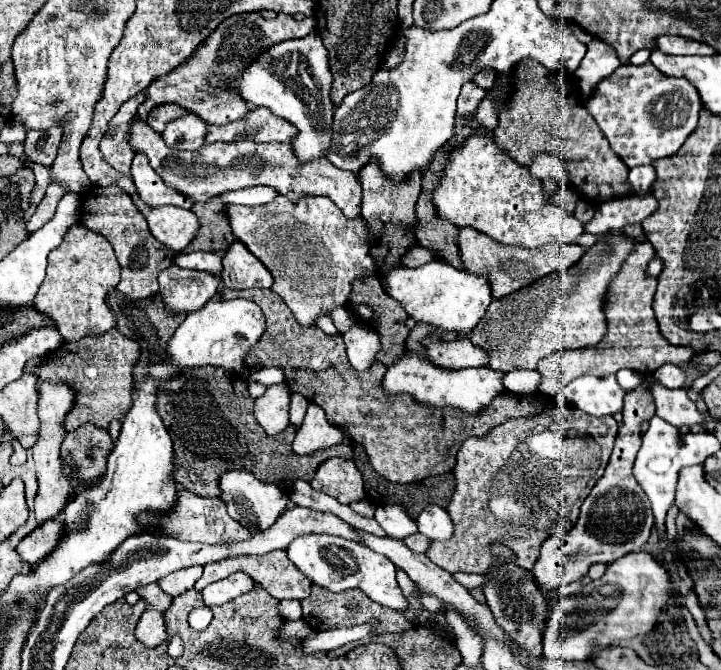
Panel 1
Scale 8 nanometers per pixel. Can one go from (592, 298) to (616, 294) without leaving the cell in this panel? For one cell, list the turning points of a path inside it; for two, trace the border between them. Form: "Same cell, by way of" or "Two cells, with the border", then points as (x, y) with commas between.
Two cells, with the border (604, 337), (607, 328), (605, 313), (603, 313), (604, 296), (606, 295), (610, 280), (615, 278), (619, 267), (622, 266), (622, 262), (628, 257)

